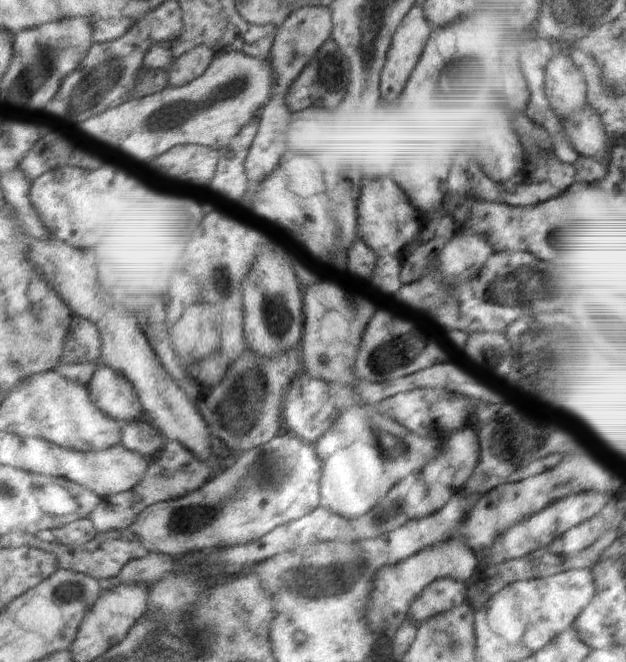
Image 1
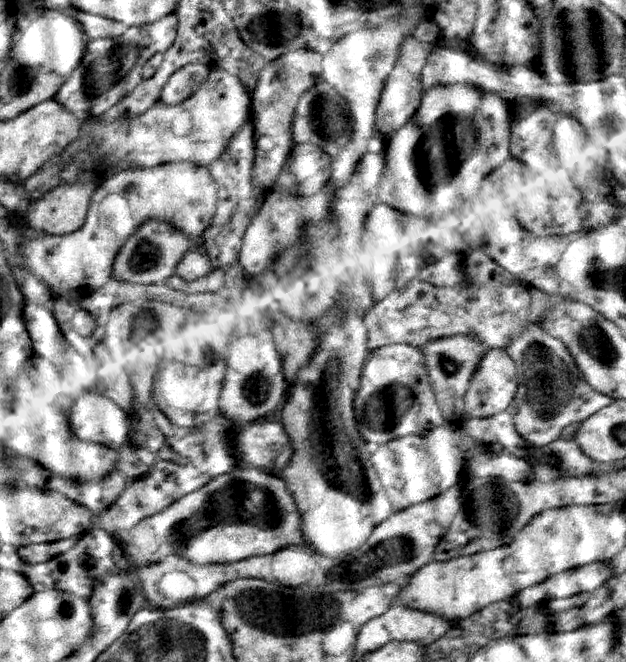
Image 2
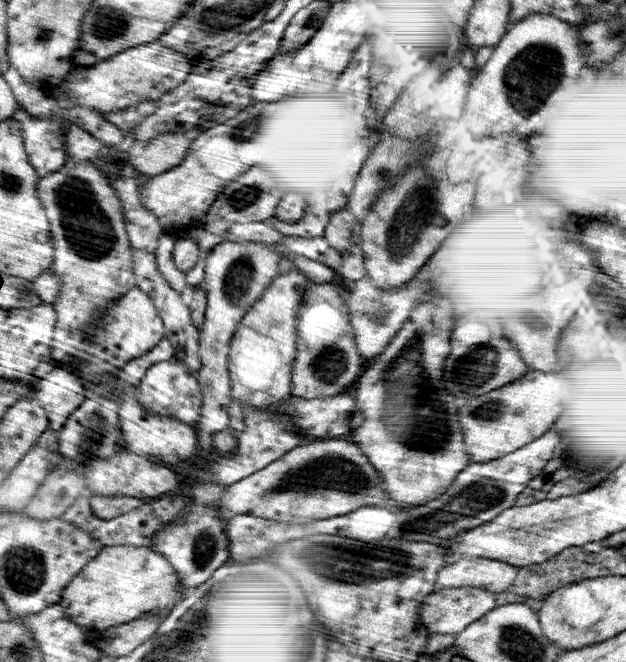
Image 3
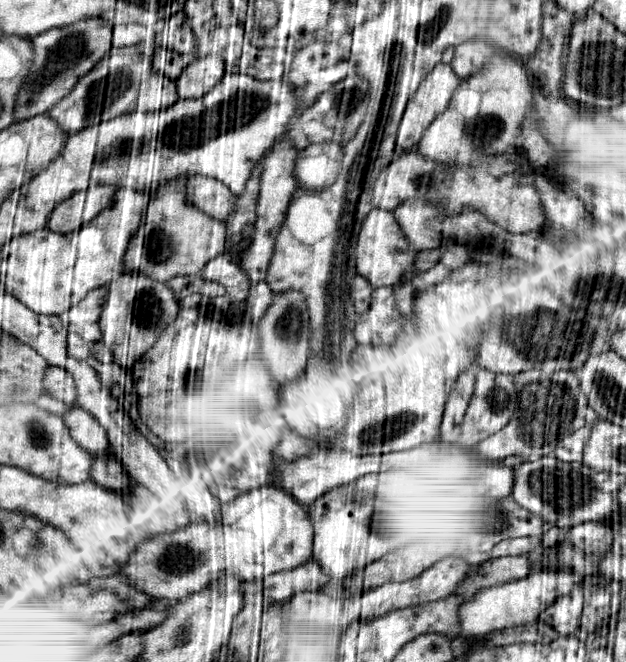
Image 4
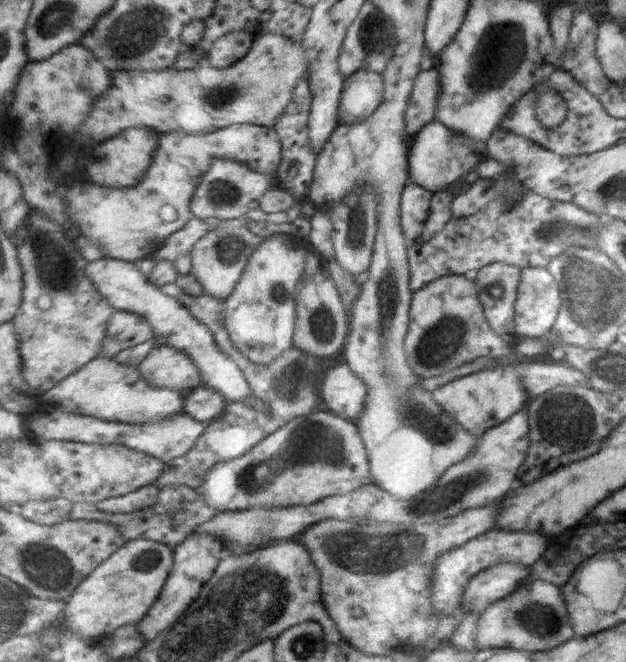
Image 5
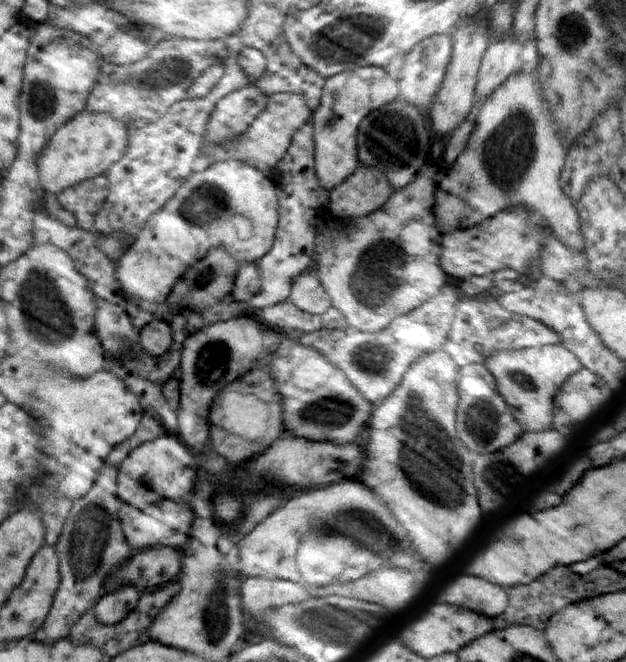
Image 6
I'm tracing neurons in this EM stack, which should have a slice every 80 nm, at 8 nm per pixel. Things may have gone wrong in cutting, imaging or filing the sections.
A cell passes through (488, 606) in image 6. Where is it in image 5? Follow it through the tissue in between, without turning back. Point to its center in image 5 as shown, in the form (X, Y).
(494, 547)

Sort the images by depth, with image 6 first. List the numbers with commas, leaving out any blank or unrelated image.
6, 3, 2, 5, 1, 4

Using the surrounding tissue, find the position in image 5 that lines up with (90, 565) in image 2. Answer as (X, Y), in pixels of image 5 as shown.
(172, 512)

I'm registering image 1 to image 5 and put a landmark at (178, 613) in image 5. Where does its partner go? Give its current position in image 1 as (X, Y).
(102, 649)

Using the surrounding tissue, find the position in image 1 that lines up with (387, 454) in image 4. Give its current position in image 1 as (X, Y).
(391, 377)

